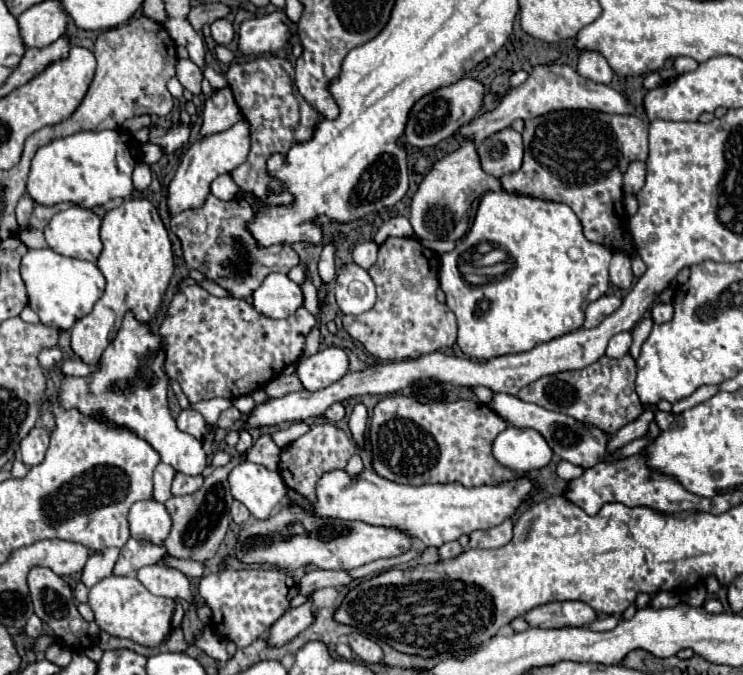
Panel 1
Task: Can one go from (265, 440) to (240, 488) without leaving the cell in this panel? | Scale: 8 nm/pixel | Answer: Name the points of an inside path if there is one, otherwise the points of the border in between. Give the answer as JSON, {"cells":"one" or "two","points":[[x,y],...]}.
{"cells":"two","points":[[246,460],[251,461],[251,463],[258,463],[259,465],[264,465],[265,467],[267,467],[268,470],[271,471],[278,470]]}

